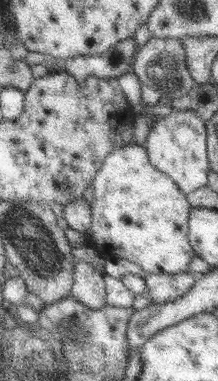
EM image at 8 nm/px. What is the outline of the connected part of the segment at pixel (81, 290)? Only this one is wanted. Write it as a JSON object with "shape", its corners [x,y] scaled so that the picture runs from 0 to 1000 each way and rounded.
{"shape":[[[344,677],[335,751],[317,780],[353,785],[413,811],[477,806],[491,795],[472,724],[422,693]]]}

